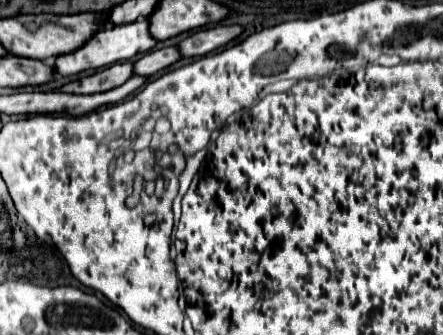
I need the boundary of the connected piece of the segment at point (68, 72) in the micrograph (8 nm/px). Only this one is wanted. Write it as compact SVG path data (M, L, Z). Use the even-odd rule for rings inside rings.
M138 20L138 22L130 22L130 24L118 24L118 26L108 26L104 28L100 34L96 34L88 44L84 44L84 48L72 52L72 54L64 54L60 58L54 60L56 72L62 76L74 76L78 72L90 70L90 68L104 68L110 66L114 62L122 62L122 60L130 60L136 54L144 54L148 50L152 50L156 46L156 38L152 38L152 34L148 32L148 20Z

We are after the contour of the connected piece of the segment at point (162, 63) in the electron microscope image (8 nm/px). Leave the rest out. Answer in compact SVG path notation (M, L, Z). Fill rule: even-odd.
M170 46L170 48L160 48L160 50L152 50L148 54L144 54L140 60L134 62L136 66L136 74L140 76L152 76L172 64L176 64L180 60L180 50L178 46Z

